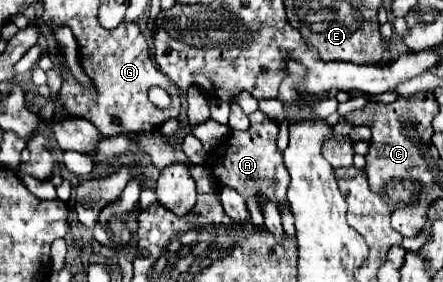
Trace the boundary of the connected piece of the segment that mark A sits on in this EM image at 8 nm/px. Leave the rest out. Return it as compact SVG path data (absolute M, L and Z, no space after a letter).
M265 118L259 124L251 124L251 128L245 132L233 132L233 136L229 138L229 148L223 150L221 160L215 168L217 180L235 188L241 196L255 196L261 202L271 200L277 206L287 204L285 184L289 184L289 172L283 164L283 156L281 156L277 144L275 144L277 132L279 132L277 122L273 122L269 118Z

